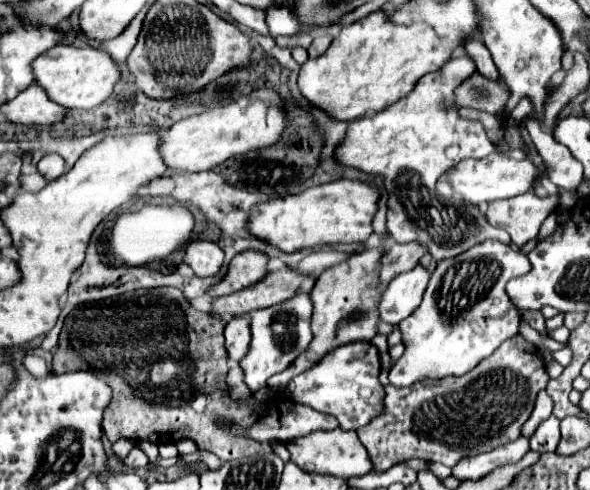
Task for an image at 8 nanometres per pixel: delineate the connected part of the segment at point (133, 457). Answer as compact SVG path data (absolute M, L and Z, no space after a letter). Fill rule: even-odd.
M134 447L128 455L126 455L126 459L124 459L124 465L126 467L132 467L132 469L136 469L136 467L142 467L142 465L146 465L148 463L148 457L142 453L142 449L138 449L138 447Z

